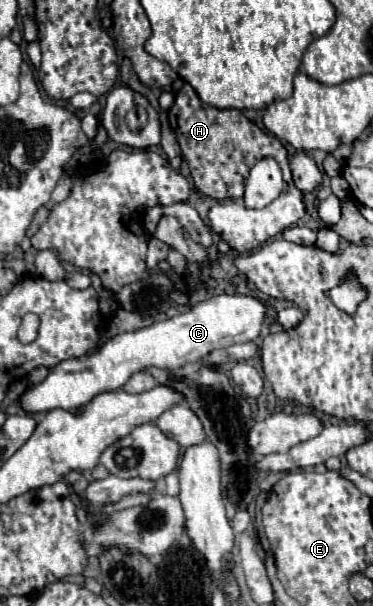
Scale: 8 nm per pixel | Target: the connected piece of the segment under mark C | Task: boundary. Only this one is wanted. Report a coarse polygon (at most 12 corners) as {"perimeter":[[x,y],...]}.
{"perimeter":[[212,296],[60,362],[26,412],[78,412],[148,366],[256,340],[260,298]]}

